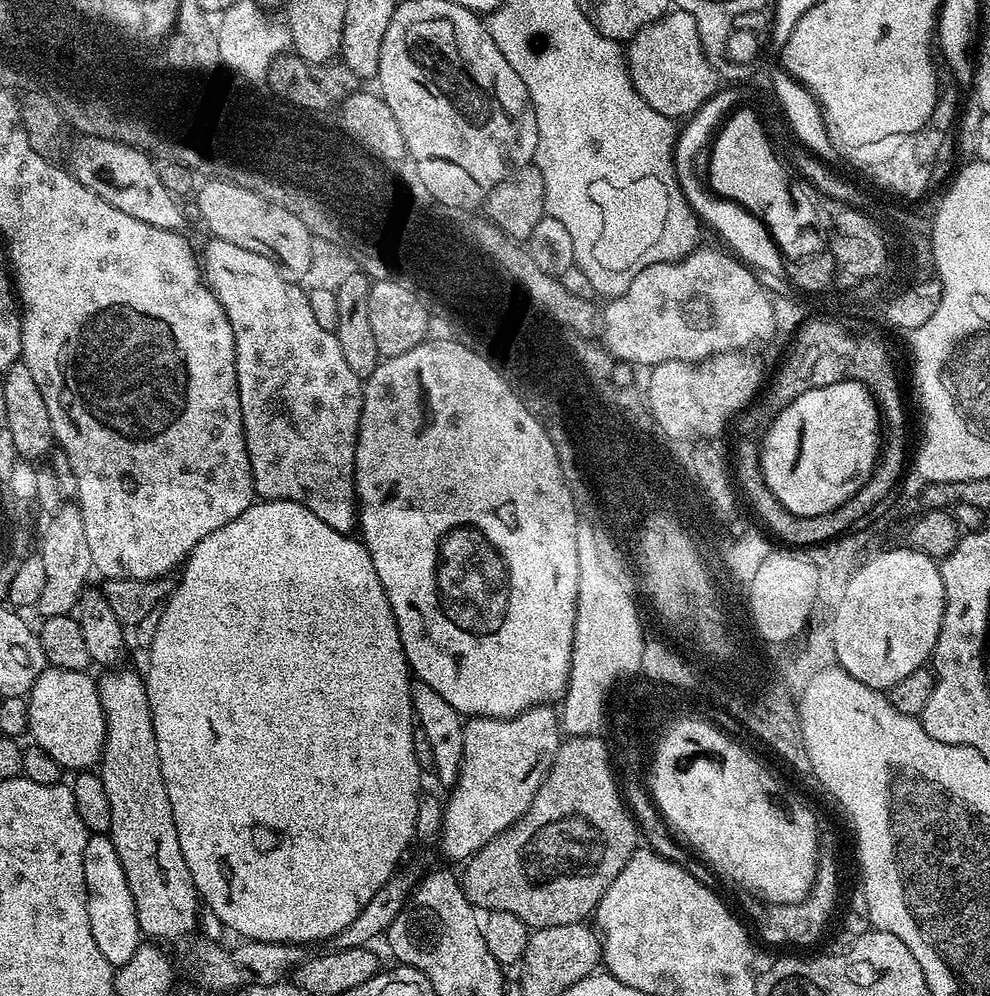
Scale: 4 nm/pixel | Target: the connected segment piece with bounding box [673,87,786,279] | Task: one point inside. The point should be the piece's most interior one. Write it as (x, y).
(748, 238)

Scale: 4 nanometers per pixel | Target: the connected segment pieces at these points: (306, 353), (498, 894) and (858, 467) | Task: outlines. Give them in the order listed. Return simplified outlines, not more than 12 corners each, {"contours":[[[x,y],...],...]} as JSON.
{"contours":[[[215,238],[257,497],[358,524],[364,390],[308,294]],[[603,735],[463,865],[529,930],[595,913],[638,851]],[[853,380],[806,390],[760,445],[790,514],[846,502],[880,459]]]}

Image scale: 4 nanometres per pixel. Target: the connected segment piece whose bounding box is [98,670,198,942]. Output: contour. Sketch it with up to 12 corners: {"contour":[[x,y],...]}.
{"contour":[[143,675],[99,677],[110,835],[149,941],[196,928]]}

